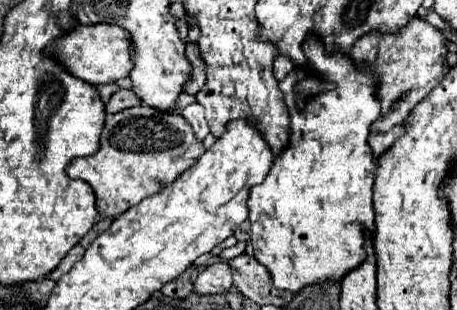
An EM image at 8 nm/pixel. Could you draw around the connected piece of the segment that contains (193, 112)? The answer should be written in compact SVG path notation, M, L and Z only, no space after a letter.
M194 102L194 104L186 106L180 114L192 124L192 128L194 128L194 132L196 132L196 138L198 138L198 140L204 140L206 134L210 132L210 130L208 130L208 124L206 124L206 118L204 118L204 108Z

